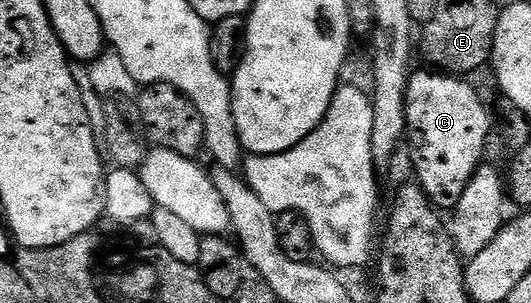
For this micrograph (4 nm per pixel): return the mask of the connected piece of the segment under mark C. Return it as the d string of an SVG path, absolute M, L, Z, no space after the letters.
M425 70L429 72L414 71L409 77L409 85L407 86L407 94L405 95L405 113L407 114L407 145L409 144L409 156L413 159L413 168L417 171L415 176L416 183L421 185L421 189L429 196L429 201L433 203L433 207L438 210L452 210L457 207L459 198L463 198L463 190L467 190L467 182L471 182L471 178L475 174L475 170L480 168L485 156L485 143L489 140L489 120L491 124L491 112L485 109L485 104L481 101L481 96L468 83L468 79L452 74L446 74L440 70Z

